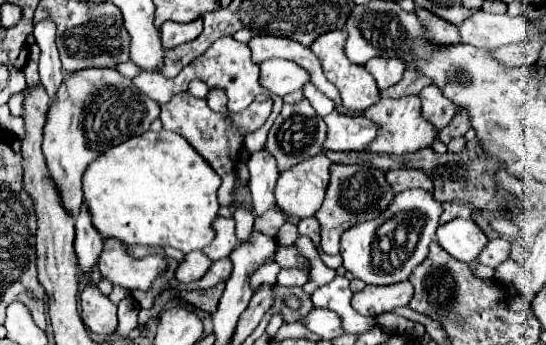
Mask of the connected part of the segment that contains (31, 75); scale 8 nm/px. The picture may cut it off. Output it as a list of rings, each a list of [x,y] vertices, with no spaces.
[[[27,61],[27,65],[23,68],[23,72],[26,77],[26,83],[29,88],[35,86],[40,81],[39,72],[38,72],[38,64],[34,61]]]

